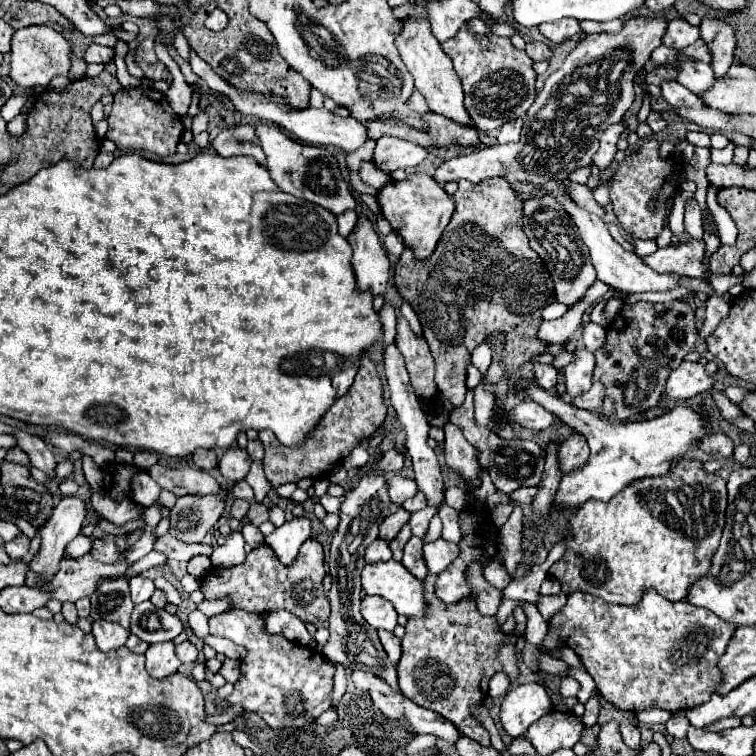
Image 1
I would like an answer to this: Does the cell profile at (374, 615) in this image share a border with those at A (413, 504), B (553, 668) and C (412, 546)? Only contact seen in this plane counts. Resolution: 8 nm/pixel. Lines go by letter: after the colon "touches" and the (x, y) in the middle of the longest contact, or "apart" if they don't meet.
A: apart
B: apart
C: apart

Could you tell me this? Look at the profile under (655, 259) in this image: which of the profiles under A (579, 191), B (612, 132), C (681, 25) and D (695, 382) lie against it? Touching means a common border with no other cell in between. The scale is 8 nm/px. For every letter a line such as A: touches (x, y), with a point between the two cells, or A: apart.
A: apart
B: apart
C: apart
D: apart

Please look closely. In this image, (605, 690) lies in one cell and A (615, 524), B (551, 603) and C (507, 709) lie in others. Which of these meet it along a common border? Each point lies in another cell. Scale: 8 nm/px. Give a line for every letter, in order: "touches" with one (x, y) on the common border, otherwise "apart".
A: touches (626, 604)
B: touches (558, 608)
C: apart

